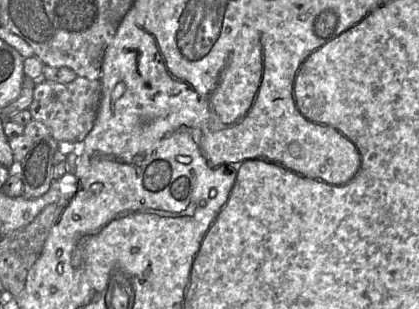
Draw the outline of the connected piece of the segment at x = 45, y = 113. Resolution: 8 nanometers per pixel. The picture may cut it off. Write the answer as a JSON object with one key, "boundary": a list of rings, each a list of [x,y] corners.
{"boundary":[[[77,76],[69,83],[35,80],[33,100],[28,110],[32,119],[44,123],[58,142],[83,142],[97,118],[102,98],[100,80]]]}

